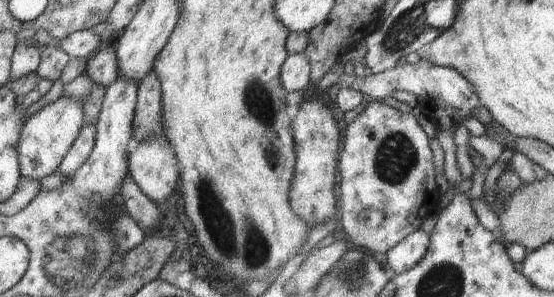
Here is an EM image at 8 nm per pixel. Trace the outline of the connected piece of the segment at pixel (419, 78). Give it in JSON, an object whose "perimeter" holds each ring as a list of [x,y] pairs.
{"perimeter":[[[420,59],[415,65],[406,64],[403,67],[395,66],[391,70],[380,72],[379,74],[371,74],[361,78],[355,74],[342,74],[337,79],[338,87],[350,88],[359,91],[362,95],[370,97],[372,100],[382,101],[390,96],[392,91],[407,91],[414,95],[422,115],[431,120],[436,126],[436,141],[443,151],[443,174],[448,184],[452,184],[460,189],[460,192],[468,186],[468,182],[461,180],[460,171],[456,166],[454,157],[454,146],[451,146],[451,139],[454,132],[454,125],[468,116],[473,117],[473,111],[480,106],[480,102],[474,93],[472,85],[467,79],[460,75],[457,71],[442,66],[432,65],[426,60]]]}

